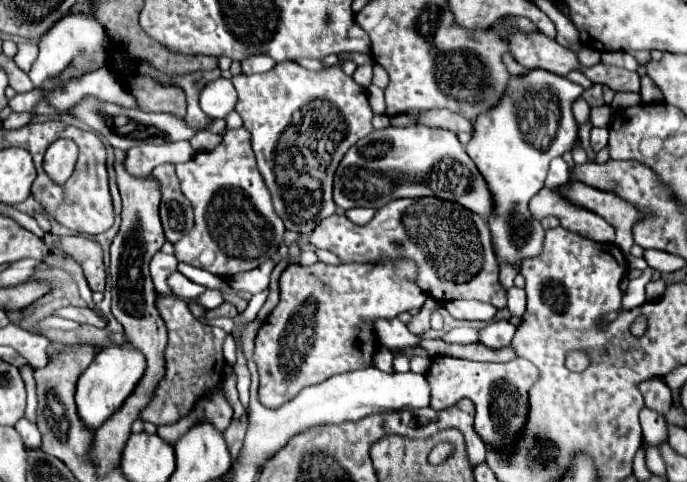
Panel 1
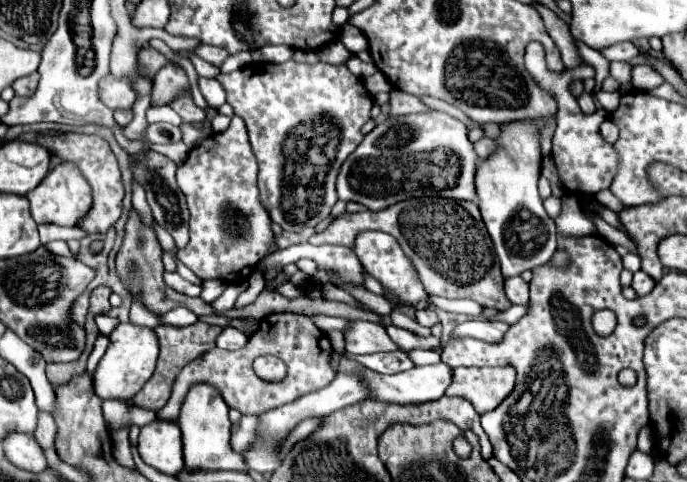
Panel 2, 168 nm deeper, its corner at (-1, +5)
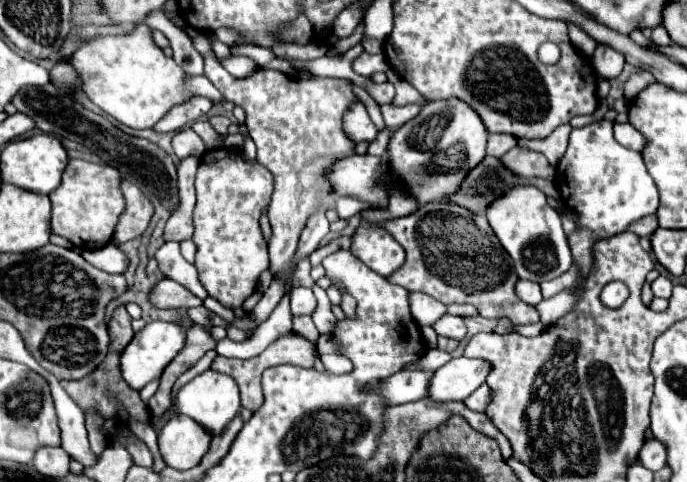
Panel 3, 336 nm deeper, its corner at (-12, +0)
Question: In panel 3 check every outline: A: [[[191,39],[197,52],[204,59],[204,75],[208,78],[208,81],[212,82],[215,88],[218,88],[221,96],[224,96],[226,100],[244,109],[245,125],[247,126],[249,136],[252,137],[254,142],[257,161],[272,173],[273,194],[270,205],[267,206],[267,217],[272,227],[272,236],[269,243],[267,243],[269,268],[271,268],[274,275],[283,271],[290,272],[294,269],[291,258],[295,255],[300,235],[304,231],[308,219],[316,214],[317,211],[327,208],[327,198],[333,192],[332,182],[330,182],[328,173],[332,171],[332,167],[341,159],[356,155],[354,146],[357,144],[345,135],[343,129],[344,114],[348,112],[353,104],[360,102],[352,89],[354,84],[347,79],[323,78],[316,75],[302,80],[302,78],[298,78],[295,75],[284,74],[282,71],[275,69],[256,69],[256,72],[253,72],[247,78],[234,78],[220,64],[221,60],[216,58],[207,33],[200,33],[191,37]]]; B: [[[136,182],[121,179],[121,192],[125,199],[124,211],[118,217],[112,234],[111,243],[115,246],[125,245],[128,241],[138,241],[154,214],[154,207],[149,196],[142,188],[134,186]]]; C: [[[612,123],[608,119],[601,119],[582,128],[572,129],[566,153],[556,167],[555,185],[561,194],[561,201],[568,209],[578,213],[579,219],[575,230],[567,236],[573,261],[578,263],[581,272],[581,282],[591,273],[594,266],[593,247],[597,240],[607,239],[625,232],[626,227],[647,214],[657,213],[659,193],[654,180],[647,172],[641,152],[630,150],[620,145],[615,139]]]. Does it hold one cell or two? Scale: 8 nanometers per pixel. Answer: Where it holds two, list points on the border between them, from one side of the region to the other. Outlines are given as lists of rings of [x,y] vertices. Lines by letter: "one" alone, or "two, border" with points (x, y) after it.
A: one
B: one
C: one

